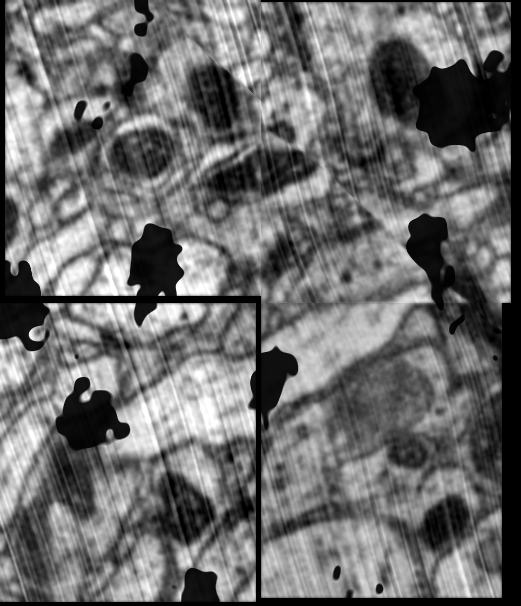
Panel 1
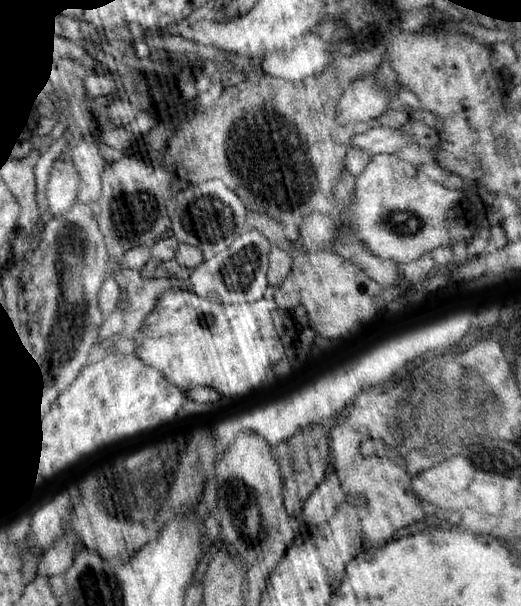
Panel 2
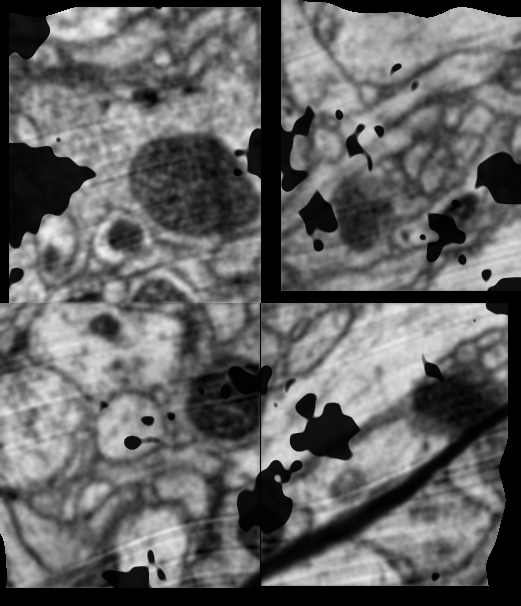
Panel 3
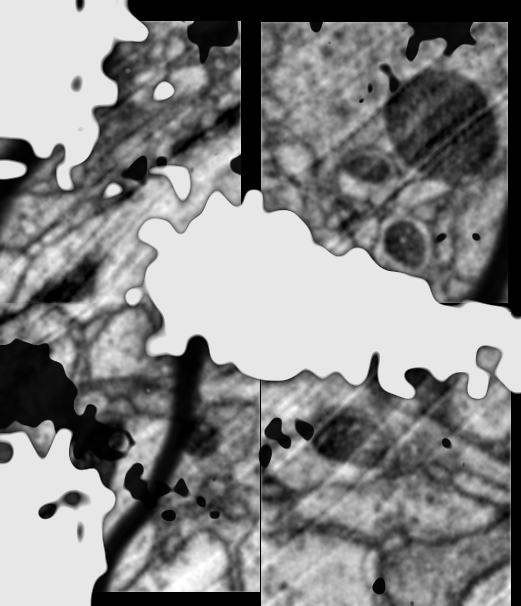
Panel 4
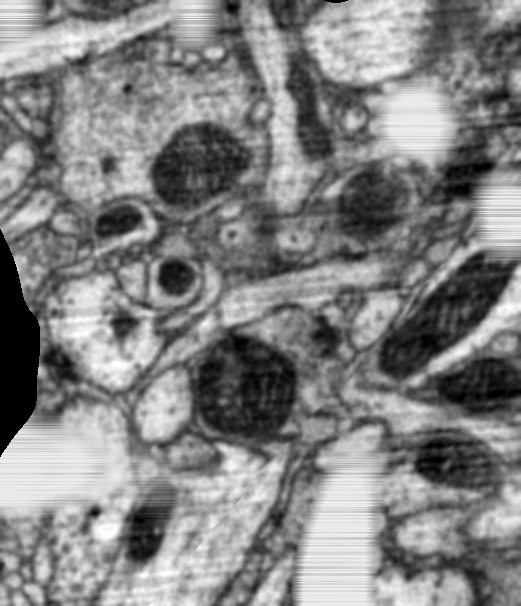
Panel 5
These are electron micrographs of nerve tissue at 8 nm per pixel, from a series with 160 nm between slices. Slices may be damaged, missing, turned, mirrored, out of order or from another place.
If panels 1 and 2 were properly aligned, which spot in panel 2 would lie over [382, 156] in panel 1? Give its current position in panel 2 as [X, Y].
[503, 238]

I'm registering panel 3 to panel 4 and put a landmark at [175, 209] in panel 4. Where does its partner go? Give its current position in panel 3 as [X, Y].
[509, 267]

